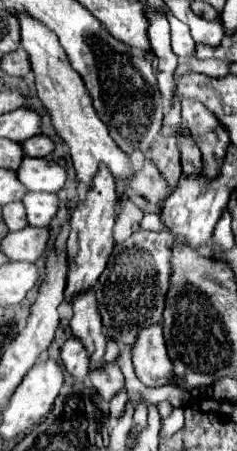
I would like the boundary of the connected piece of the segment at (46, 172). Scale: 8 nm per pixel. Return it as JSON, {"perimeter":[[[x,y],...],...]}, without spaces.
{"perimeter":[[[24,158],[18,168],[20,182],[34,192],[58,192],[64,188],[66,170],[52,158]]]}

